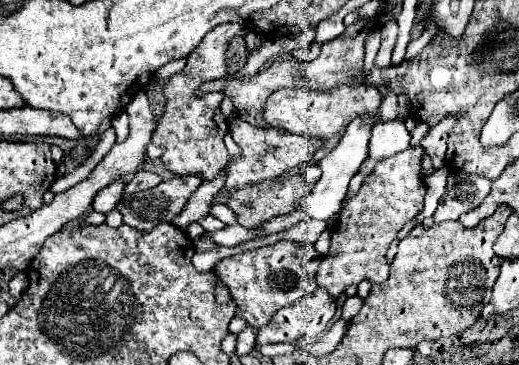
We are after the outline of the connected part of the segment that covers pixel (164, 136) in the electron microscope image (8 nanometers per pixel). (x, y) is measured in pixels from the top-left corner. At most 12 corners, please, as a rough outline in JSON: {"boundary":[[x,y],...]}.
{"boundary":[[212,29],[164,85],[151,142],[176,175],[206,181],[228,161],[226,45],[250,29]]}

